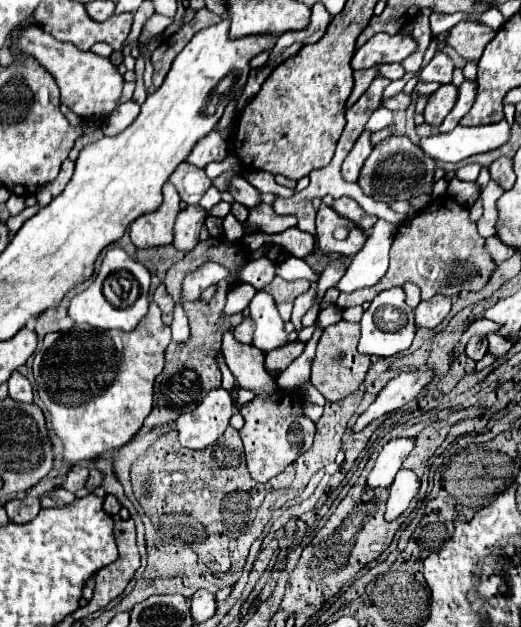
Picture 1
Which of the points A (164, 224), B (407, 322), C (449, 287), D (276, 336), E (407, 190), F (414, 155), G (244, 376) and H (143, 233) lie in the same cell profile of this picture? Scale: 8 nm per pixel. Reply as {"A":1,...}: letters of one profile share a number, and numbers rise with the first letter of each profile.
{"A":1,"B":2,"C":3,"D":4,"E":5,"F":5,"G":6,"H":1}

